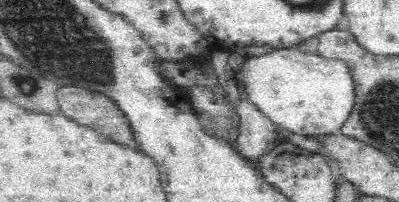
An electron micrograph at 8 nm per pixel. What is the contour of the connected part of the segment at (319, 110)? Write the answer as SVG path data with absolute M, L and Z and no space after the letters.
M297 47L273 48L268 54L246 57L233 77L237 85L241 84L245 98L269 122L300 136L337 134L355 100L350 70L343 60L302 52Z

